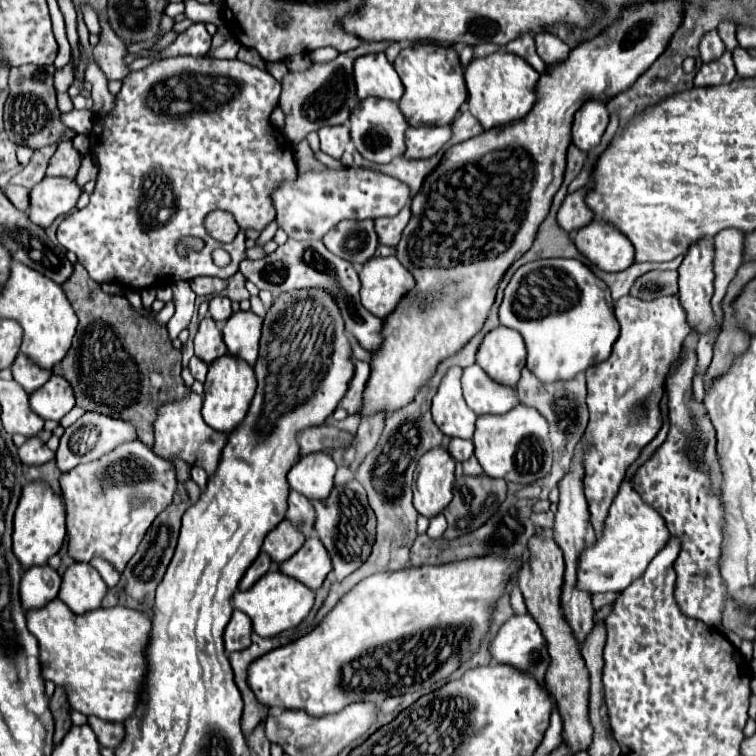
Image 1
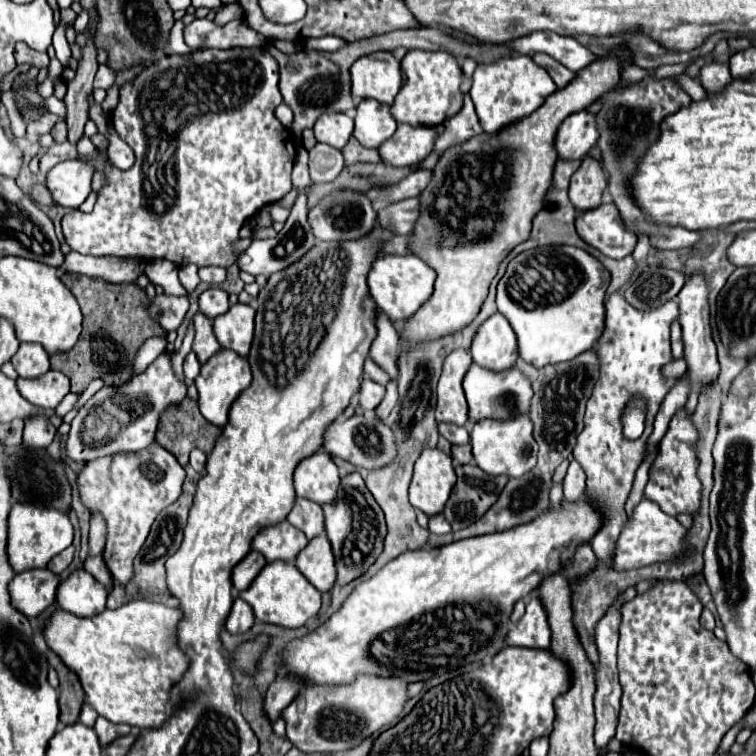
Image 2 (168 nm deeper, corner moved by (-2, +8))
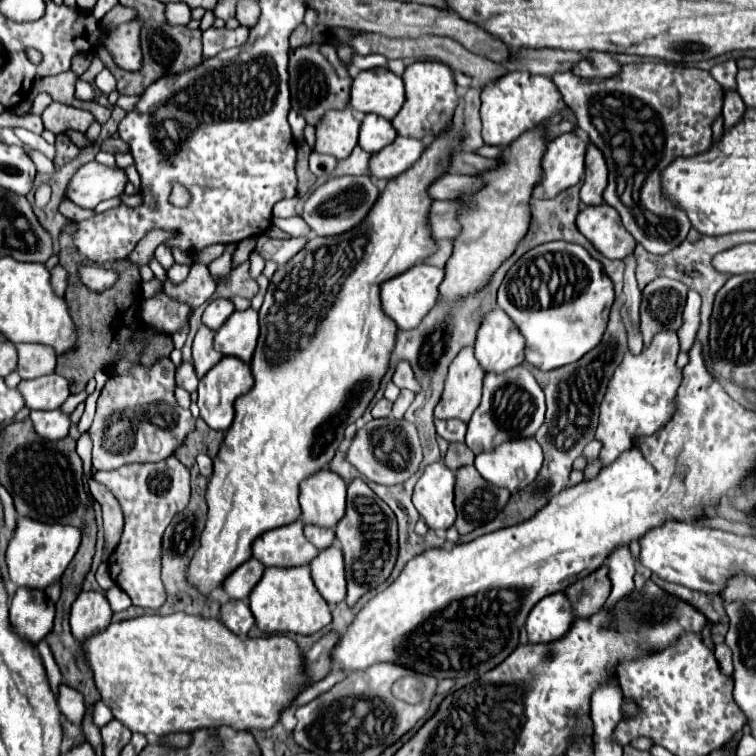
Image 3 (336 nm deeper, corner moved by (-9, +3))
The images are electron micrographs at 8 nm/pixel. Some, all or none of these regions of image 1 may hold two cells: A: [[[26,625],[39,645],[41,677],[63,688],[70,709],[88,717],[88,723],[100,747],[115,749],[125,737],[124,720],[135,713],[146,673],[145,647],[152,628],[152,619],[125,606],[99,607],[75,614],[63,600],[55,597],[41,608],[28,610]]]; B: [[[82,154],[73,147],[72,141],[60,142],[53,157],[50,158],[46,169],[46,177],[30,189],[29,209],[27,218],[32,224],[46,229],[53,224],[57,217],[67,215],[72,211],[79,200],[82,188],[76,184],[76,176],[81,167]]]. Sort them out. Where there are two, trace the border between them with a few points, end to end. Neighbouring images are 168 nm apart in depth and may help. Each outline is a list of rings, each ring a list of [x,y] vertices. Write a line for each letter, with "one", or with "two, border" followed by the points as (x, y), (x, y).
A: two, border (88, 717), (91, 714), (106, 721), (119, 721), (123, 723)
B: two, border (46, 177), (62, 177), (75, 180)

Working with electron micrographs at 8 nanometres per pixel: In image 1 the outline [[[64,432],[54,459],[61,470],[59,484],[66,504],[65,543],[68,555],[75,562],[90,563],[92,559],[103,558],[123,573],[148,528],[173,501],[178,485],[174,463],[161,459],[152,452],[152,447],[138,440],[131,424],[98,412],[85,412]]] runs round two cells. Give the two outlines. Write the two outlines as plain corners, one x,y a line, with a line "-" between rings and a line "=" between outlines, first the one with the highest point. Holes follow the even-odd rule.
85,412
77,422
69,426
64,432
57,451
54,453
57,468
61,470
61,473
74,469
78,464
97,460
112,452
118,444
123,444
123,441
137,439
135,428
131,427
131,424
120,419
109,418
98,412
=
138,439
123,441
112,452
92,462
78,464
74,469
61,473
59,478
62,498
66,504
66,541
68,555
75,562
90,563
92,559
103,558
123,573
127,562
159,513
173,501
178,481
174,463
163,460
152,452
152,447

